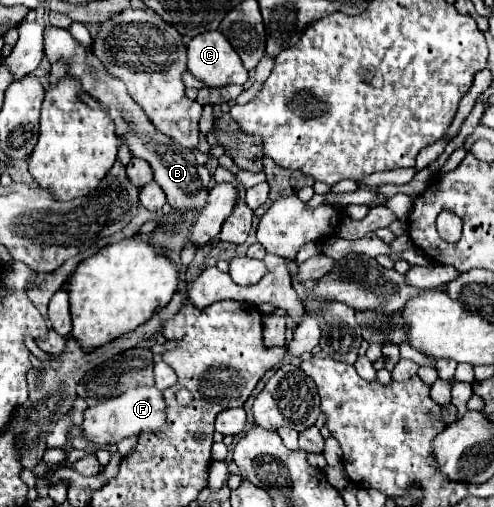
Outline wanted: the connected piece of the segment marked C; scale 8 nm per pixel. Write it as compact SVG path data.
M218 30L198 34L190 40L188 72L208 88L248 82L248 72L240 56Z

